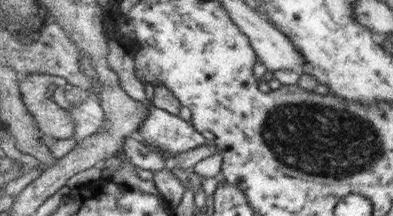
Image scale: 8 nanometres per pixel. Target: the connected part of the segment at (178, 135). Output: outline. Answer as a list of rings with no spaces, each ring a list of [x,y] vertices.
[[[149,105],[148,117],[139,127],[142,139],[160,146],[169,154],[178,155],[207,145],[208,139],[194,126],[192,120],[184,121],[164,109]]]

